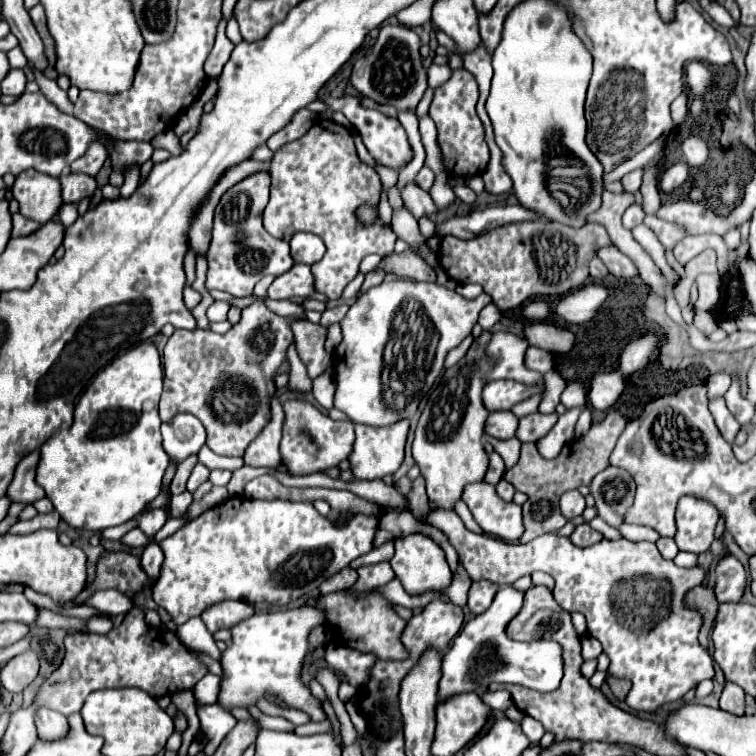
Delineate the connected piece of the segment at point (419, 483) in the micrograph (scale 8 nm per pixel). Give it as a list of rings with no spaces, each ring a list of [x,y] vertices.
[[[418,477],[418,479],[414,481],[414,487],[412,487],[412,491],[406,495],[406,499],[408,499],[408,503],[410,503],[410,511],[412,511],[414,517],[422,519],[422,515],[430,511],[430,509],[428,509],[428,495],[426,495],[426,491],[424,491],[424,479],[422,479],[422,477]]]

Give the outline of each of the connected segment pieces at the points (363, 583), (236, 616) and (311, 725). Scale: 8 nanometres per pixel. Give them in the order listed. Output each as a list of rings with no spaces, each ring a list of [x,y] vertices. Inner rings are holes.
[[[388,561],[376,563],[376,565],[364,565],[358,569],[358,581],[350,591],[372,591],[374,587],[380,587],[394,579],[394,571]]]
[[[224,601],[224,603],[214,603],[214,607],[208,607],[208,611],[204,611],[202,621],[208,627],[210,633],[216,633],[218,629],[230,629],[232,625],[236,625],[242,619],[248,619],[254,613],[254,609],[248,603],[240,603],[240,601]]]
[[[327,717],[322,722],[310,721],[304,725],[297,726],[295,727],[294,732],[300,736],[313,735],[313,734],[327,732],[330,729],[330,726],[331,726],[330,720]]]

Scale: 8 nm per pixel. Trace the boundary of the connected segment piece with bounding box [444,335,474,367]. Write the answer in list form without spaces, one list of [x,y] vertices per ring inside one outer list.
[[[470,335],[470,337],[466,337],[466,339],[464,339],[464,341],[462,341],[462,343],[456,347],[456,349],[452,349],[452,351],[446,355],[446,361],[444,361],[444,365],[446,365],[446,367],[452,367],[454,363],[458,363],[458,361],[460,361],[460,359],[466,355],[468,347],[472,345],[472,341],[474,341],[474,337]]]

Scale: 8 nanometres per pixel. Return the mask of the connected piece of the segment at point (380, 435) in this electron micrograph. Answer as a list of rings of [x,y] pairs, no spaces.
[[[408,419],[388,427],[356,425],[356,441],[354,441],[352,453],[348,455],[354,481],[374,481],[374,479],[384,479],[386,475],[394,475],[404,459],[406,435],[408,435]]]

